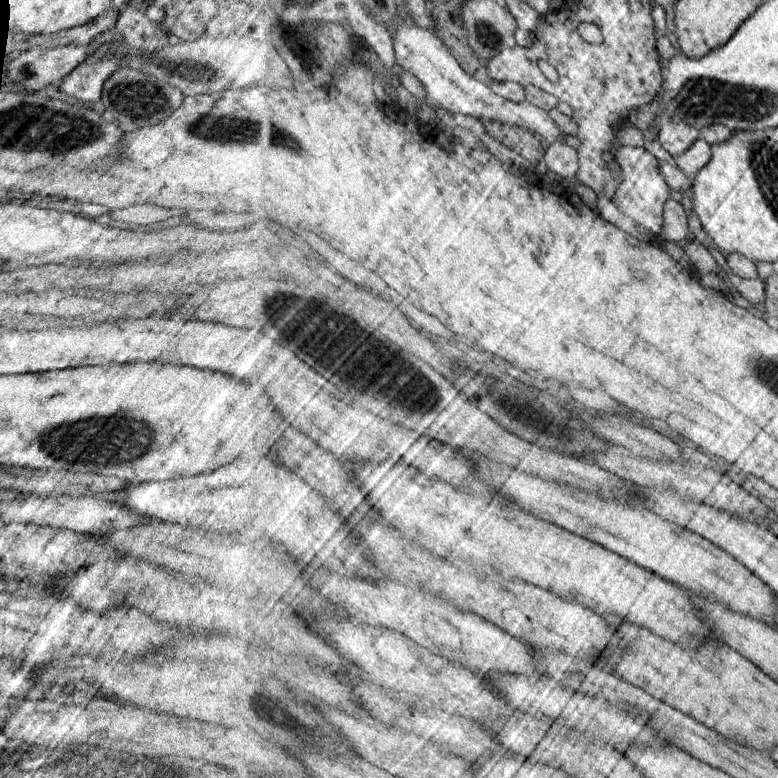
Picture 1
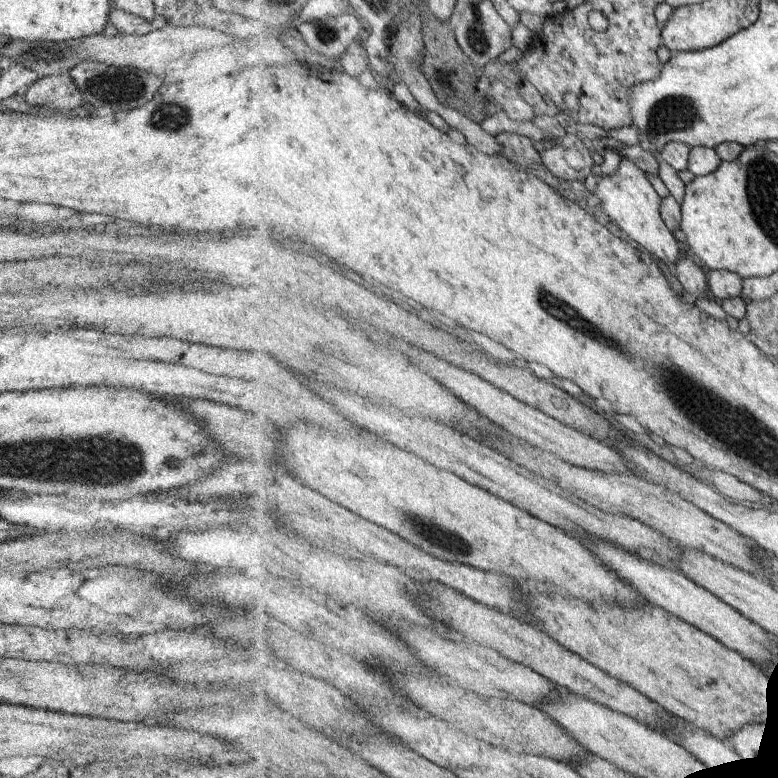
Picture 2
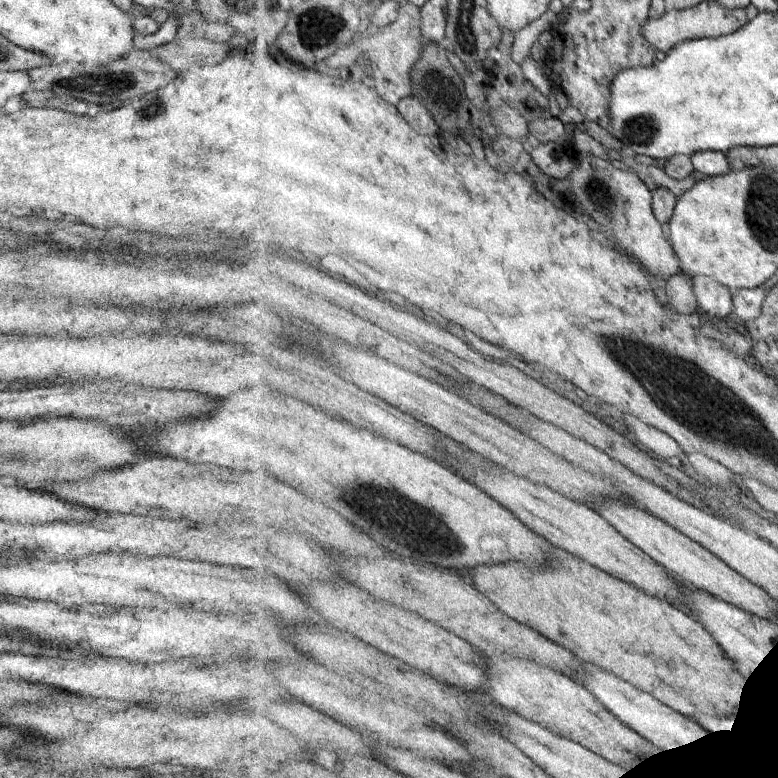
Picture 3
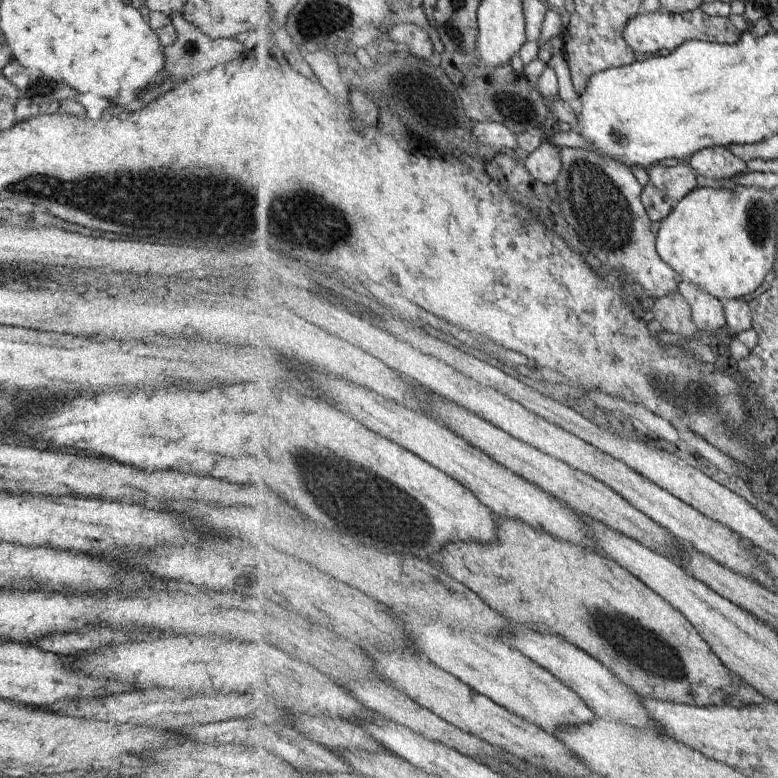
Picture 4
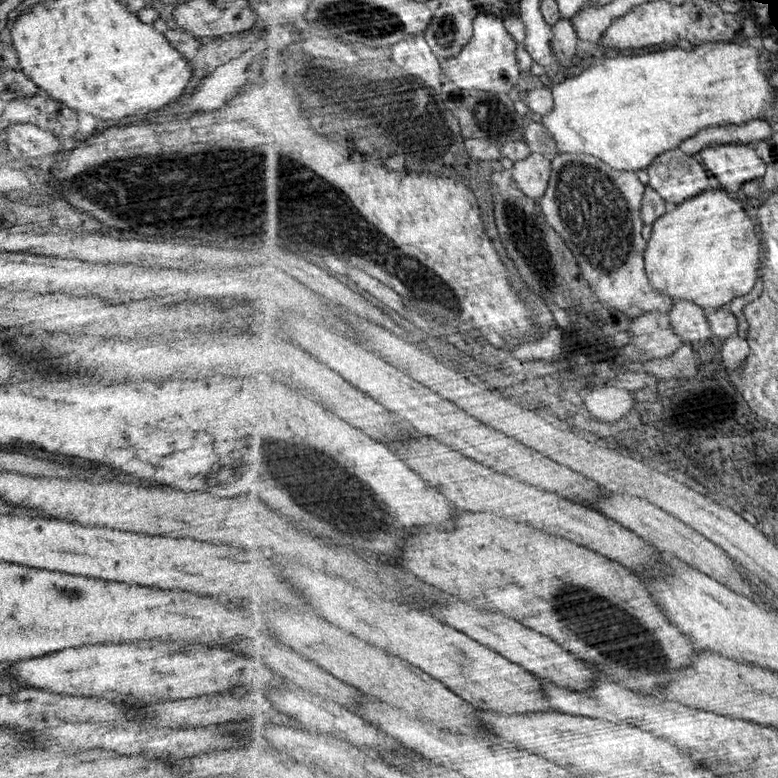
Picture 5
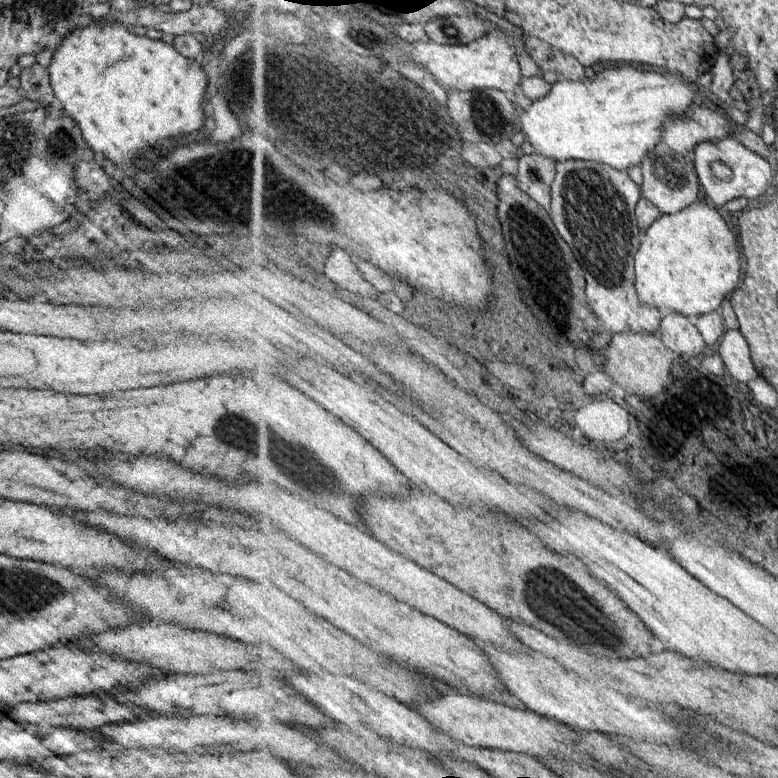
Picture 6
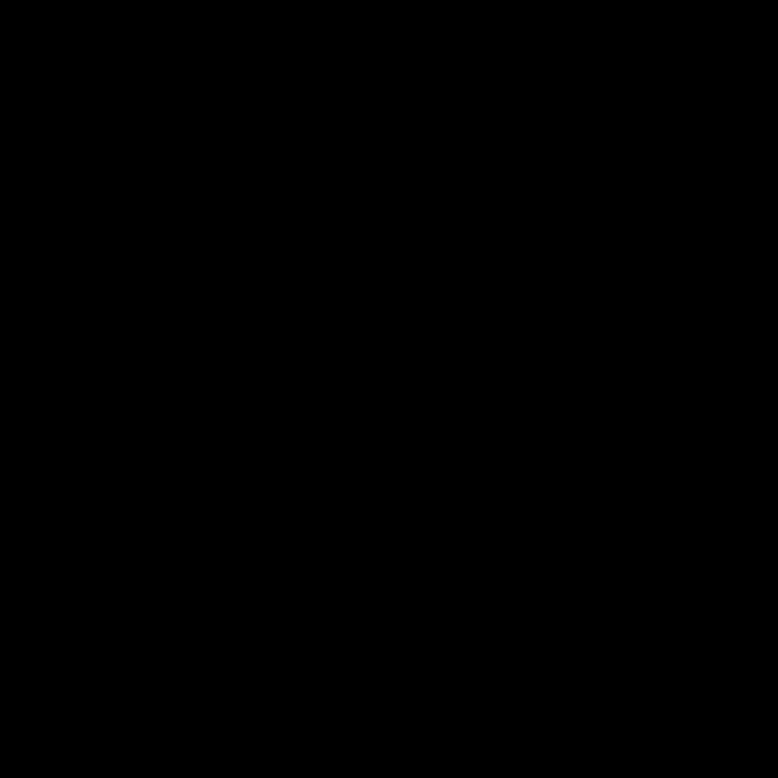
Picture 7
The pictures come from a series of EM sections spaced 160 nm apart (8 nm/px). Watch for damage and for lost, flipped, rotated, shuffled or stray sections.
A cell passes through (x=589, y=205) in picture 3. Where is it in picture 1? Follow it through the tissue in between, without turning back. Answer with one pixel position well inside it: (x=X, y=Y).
(x=641, y=194)

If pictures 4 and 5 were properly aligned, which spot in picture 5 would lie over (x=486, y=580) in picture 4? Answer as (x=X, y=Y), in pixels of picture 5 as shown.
(x=485, y=588)

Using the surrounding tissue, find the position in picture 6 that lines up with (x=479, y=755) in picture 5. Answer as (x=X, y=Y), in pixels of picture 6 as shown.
(x=483, y=754)

